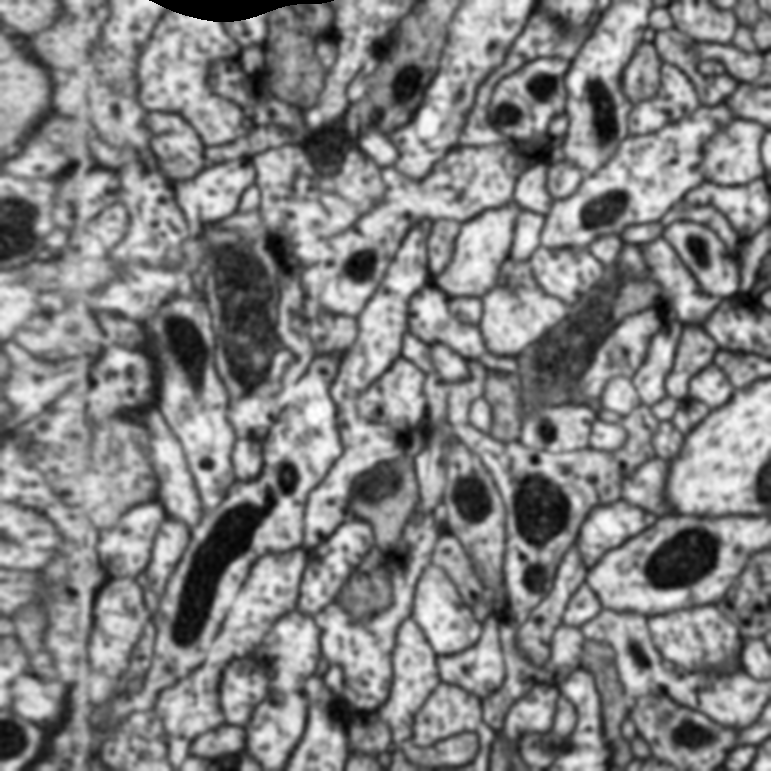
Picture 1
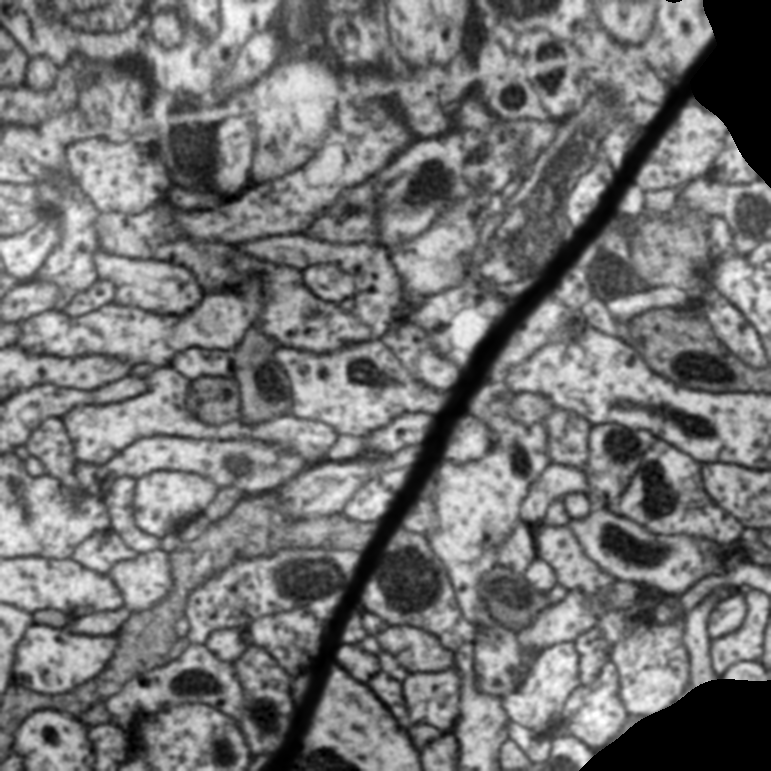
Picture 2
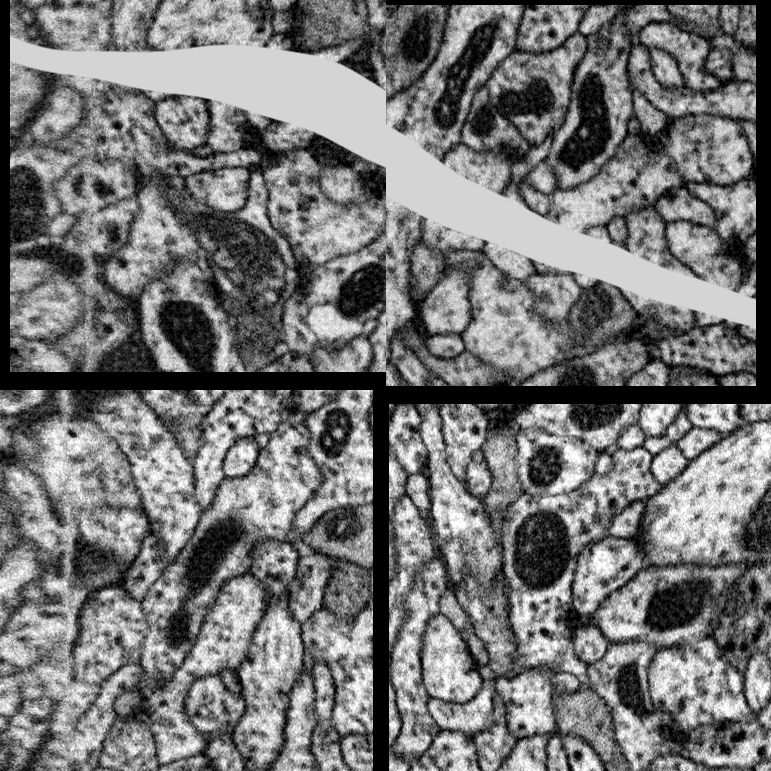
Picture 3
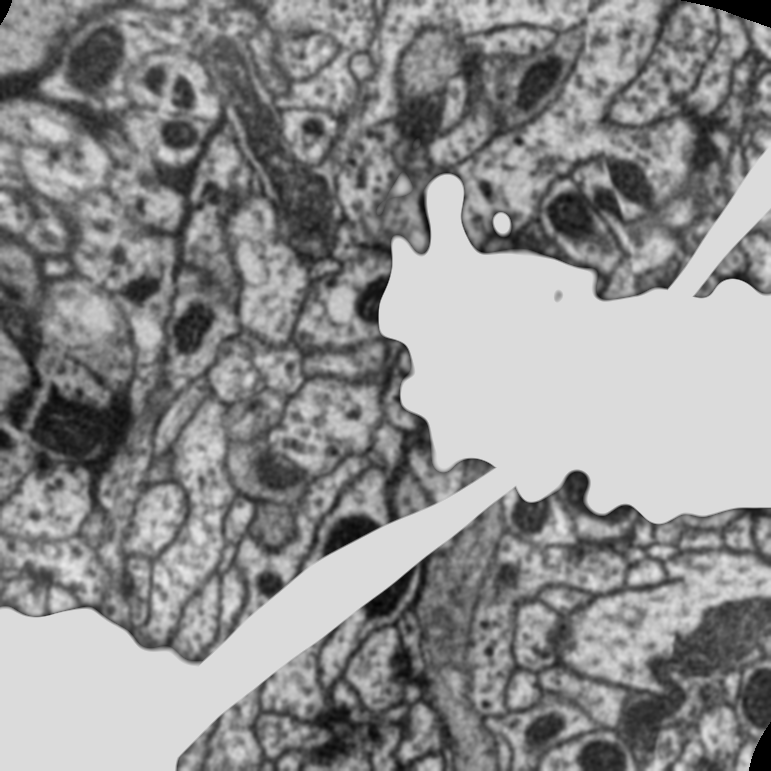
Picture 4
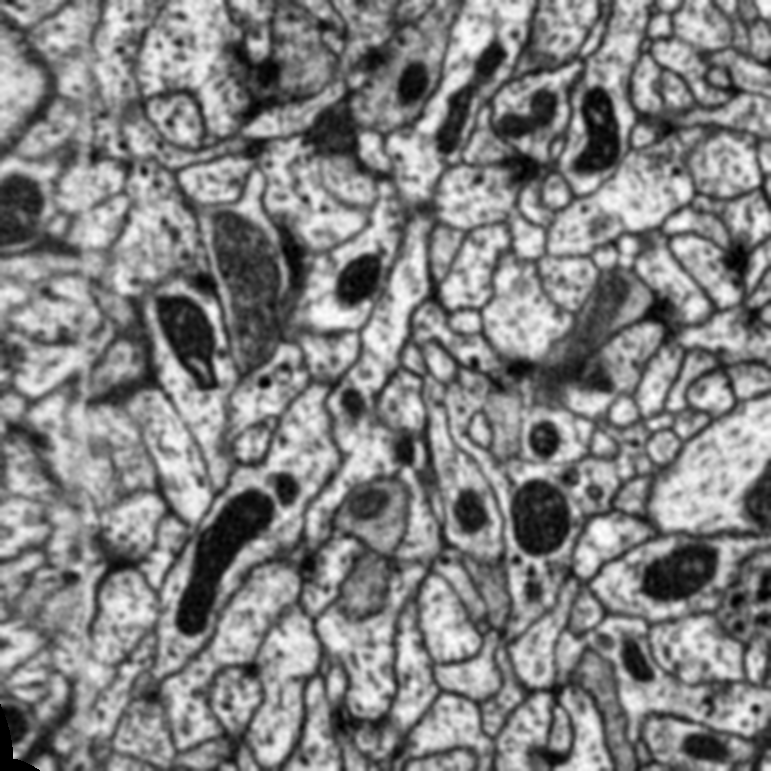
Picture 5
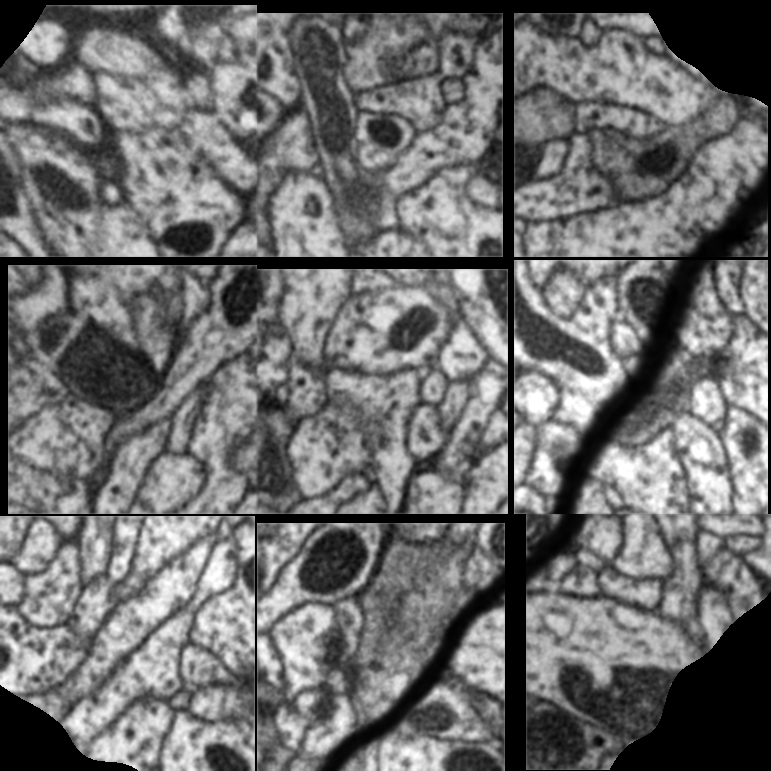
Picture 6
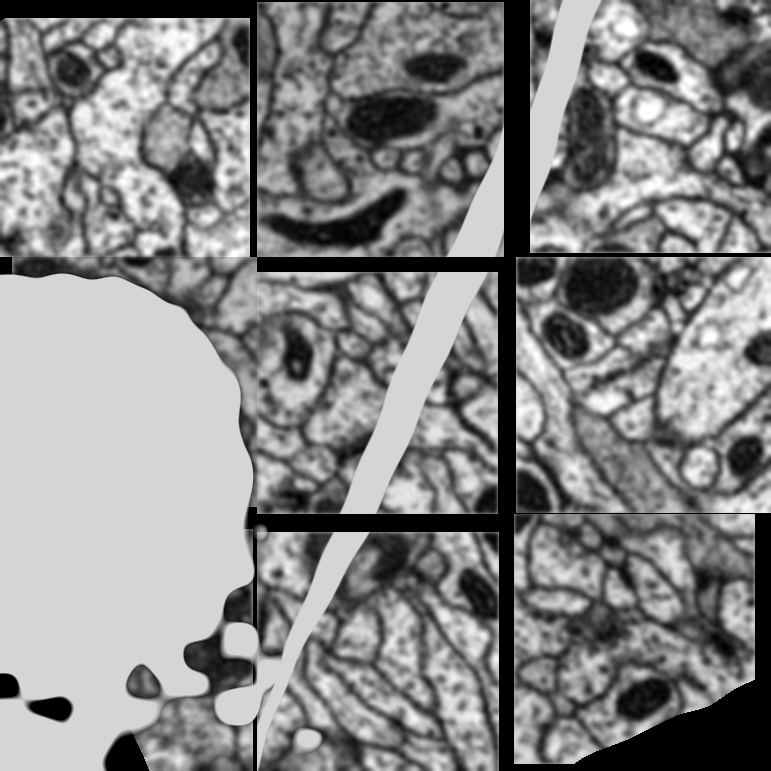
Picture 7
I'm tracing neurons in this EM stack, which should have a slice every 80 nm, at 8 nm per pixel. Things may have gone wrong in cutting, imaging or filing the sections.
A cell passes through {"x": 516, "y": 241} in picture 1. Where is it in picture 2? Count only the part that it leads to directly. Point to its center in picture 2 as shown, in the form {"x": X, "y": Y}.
{"x": 556, "y": 481}

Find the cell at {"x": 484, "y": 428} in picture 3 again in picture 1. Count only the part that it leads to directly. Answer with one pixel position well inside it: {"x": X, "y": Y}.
{"x": 547, "y": 496}

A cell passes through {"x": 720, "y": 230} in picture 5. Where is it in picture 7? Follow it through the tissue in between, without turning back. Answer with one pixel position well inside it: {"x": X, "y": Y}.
{"x": 609, "y": 79}

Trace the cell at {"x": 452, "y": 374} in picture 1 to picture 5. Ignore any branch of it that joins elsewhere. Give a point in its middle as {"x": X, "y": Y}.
{"x": 438, "y": 362}

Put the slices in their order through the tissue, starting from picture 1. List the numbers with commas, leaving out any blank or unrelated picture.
1, 5, 3, 2, 4, 6, 7

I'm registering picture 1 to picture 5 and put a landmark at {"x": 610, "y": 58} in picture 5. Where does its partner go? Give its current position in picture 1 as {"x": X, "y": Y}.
{"x": 613, "y": 46}

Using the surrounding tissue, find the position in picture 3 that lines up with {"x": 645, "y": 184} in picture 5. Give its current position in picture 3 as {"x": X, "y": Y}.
{"x": 635, "y": 170}

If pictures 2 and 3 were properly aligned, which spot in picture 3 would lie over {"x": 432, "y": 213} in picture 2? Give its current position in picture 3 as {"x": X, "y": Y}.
{"x": 214, "y": 331}

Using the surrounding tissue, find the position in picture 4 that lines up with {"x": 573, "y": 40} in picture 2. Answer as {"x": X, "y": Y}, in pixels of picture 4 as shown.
{"x": 158, "y": 53}

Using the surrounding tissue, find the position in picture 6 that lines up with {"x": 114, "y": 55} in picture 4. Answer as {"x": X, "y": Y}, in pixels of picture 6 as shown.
{"x": 220, "y": 12}

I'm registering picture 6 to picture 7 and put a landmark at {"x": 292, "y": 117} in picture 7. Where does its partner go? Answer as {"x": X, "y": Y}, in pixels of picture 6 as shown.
{"x": 614, "y": 238}

